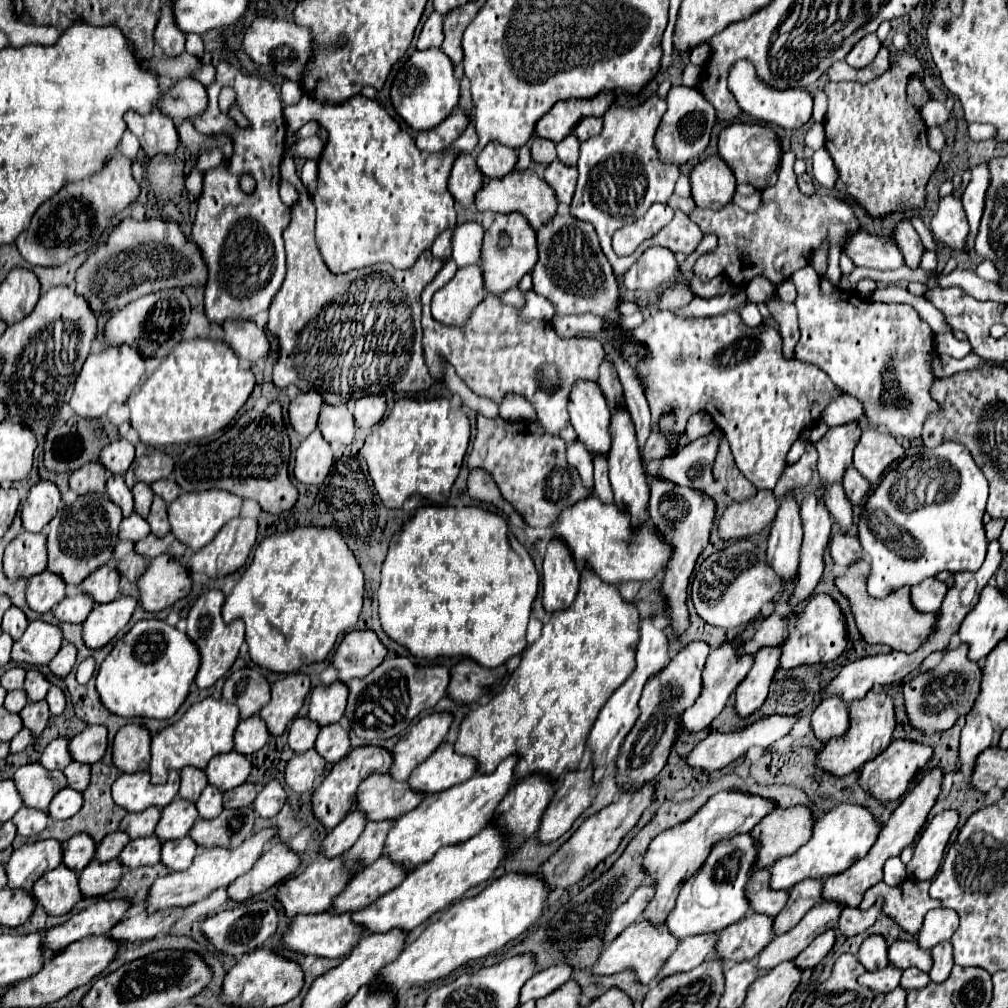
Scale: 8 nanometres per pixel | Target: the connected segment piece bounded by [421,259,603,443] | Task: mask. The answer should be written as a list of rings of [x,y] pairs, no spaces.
[[[445,259],[439,273],[421,291],[423,351],[431,375],[435,379],[443,377],[441,363],[437,361],[439,357],[445,357],[477,395],[501,403],[507,393],[521,393],[535,407],[539,423],[547,433],[563,437],[567,443],[573,441],[577,435],[573,427],[569,427],[569,391],[577,379],[597,379],[597,367],[603,359],[601,343],[589,337],[563,339],[547,321],[521,321],[515,307],[503,305],[495,295],[487,295],[463,327],[447,327],[435,321],[431,315],[431,297],[455,275],[455,269],[455,261]]]

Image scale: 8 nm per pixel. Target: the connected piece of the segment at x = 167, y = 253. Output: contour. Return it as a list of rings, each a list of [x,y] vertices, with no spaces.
[[[123,219],[107,243],[101,245],[77,271],[77,293],[87,297],[95,313],[121,309],[131,301],[171,287],[201,287],[207,283],[207,263],[199,245],[187,241],[179,225],[161,219]]]

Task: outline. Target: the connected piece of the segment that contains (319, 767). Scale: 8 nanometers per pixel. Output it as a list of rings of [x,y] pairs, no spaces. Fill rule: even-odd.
[[[309,749],[307,753],[299,753],[293,755],[287,769],[285,769],[285,781],[289,783],[289,787],[297,793],[309,791],[313,787],[315,777],[323,775],[325,771],[325,761],[323,757],[319,757],[319,753],[315,749]]]

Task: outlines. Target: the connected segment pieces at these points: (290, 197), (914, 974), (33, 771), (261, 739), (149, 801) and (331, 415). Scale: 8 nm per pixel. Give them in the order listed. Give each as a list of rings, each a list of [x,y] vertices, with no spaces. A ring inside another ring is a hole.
[[[281,181],[281,201],[289,207],[297,201],[297,189],[289,181]]]
[[[909,967],[903,971],[903,977],[901,977],[901,987],[911,991],[911,989],[921,989],[925,985],[929,985],[929,975],[921,969],[915,969],[915,967]]]
[[[29,763],[15,771],[15,783],[27,807],[47,809],[53,795],[67,787],[63,771],[49,771],[41,763]]]
[[[259,715],[243,719],[235,731],[235,751],[251,755],[261,749],[269,739],[269,729]]]
[[[147,771],[123,773],[113,785],[113,801],[127,811],[143,811],[151,805],[169,805],[179,791],[179,771],[169,773],[169,781],[153,785]]]
[[[323,405],[319,429],[329,443],[351,445],[355,439],[355,419],[347,405]]]

